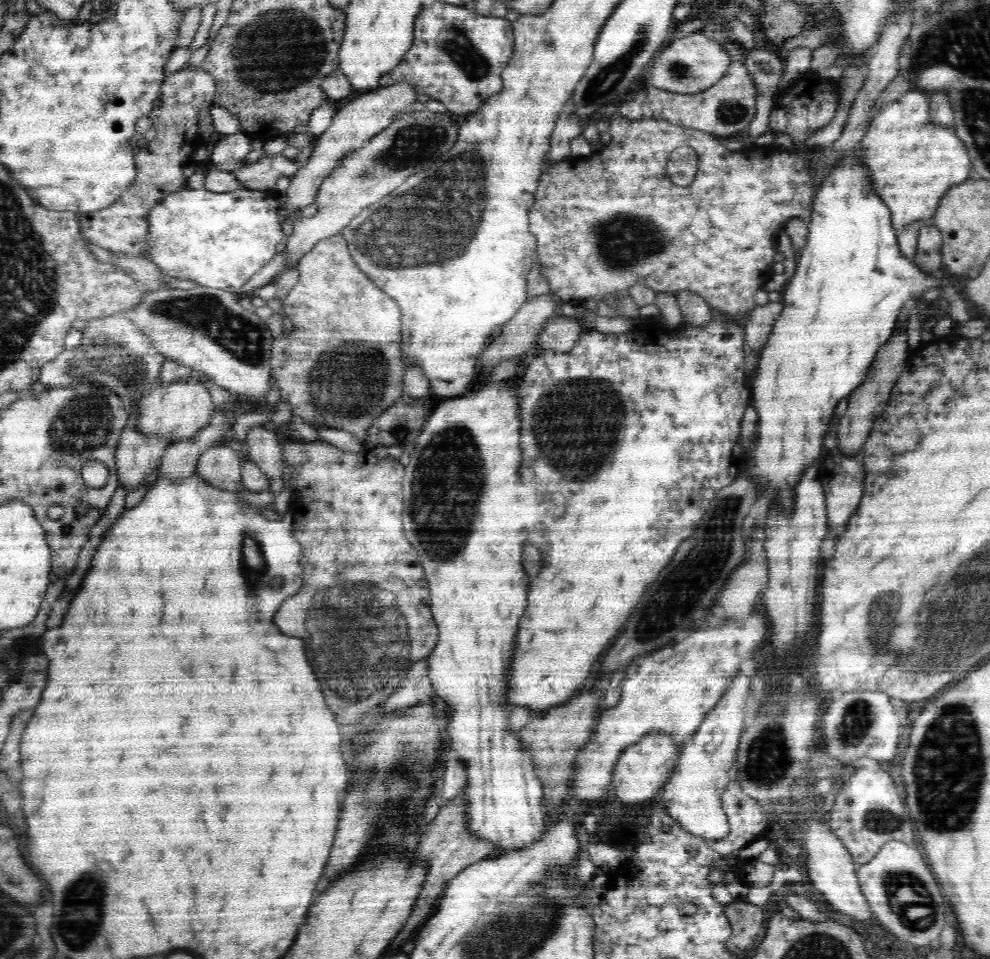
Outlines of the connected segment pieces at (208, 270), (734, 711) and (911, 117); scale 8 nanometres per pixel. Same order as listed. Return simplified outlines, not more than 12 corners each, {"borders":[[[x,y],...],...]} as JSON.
{"borders":[[[186,189],[149,210],[165,276],[240,292],[286,240],[277,194]],[[741,672],[682,744],[663,786],[667,813],[690,834],[730,830],[730,782],[754,688]],[[901,92],[856,150],[894,228],[969,178],[966,146]]]}

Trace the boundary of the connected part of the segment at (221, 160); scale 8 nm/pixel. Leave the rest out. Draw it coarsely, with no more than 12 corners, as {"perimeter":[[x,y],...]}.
{"perimeter":[[240,131],[218,141],[209,152],[212,169],[244,168],[251,151]]}

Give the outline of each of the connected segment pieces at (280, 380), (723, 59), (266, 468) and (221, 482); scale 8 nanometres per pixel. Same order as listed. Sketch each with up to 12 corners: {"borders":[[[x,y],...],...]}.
{"borders":[[[319,240],[282,301],[270,386],[364,443],[404,400],[401,312]],[[701,30],[670,42],[644,74],[675,95],[699,94],[733,56]],[[267,426],[246,430],[248,460],[269,478],[269,491],[278,495],[283,447]],[[229,444],[207,448],[195,474],[220,490],[244,490],[243,459]]]}

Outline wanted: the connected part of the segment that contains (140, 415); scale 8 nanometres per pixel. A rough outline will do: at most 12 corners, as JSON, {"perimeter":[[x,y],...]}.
{"perimeter":[[196,377],[157,384],[137,402],[137,431],[170,443],[215,412]]}

